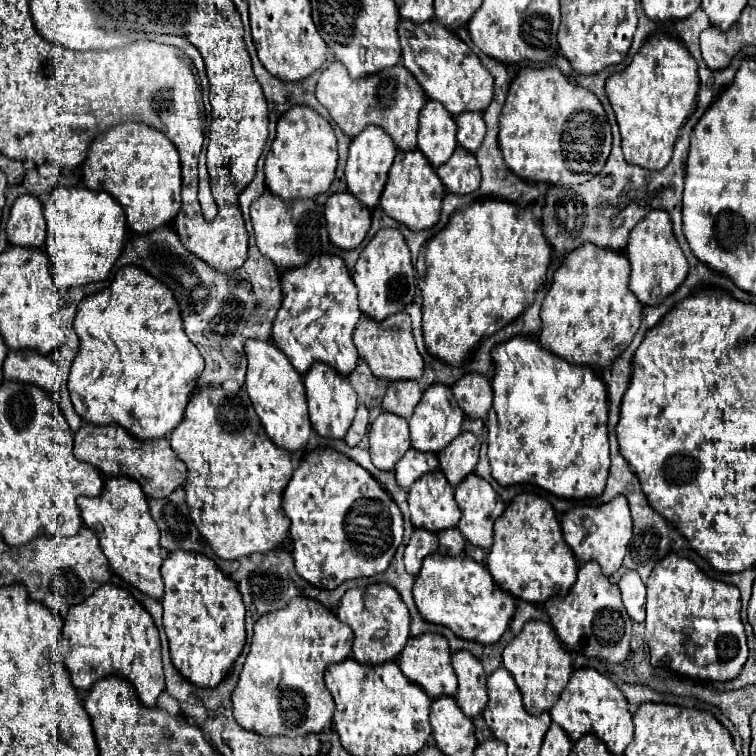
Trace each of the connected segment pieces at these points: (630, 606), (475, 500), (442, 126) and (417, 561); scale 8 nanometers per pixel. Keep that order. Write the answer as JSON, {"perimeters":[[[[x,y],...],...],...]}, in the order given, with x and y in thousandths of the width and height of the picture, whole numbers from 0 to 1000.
{"perimeters":[[[[828,757],[820,770],[817,778],[823,783],[823,794],[825,794],[825,804],[831,807],[831,815],[841,823],[852,823],[854,817],[854,778],[849,765],[841,757]]],[[[619,627],[603,643],[603,664],[611,675],[606,701],[619,717],[646,728],[651,722],[651,693],[669,667],[656,648],[632,627]]],[[[566,132],[556,146],[553,198],[569,212],[574,222],[587,217],[603,196],[601,153],[577,132]]],[[[548,698],[542,717],[534,728],[534,746],[537,746],[537,757],[550,762],[556,757],[558,741],[566,733],[574,733],[579,728],[579,712],[574,704],[561,701],[561,698]]]]}

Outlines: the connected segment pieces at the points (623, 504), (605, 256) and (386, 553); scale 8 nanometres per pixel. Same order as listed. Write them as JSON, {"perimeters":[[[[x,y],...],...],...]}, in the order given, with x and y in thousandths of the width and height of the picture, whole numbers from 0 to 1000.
{"perimeters":[[[[823,653],[794,669],[762,669],[746,680],[741,693],[749,720],[757,725],[759,735],[767,743],[788,741],[802,762],[812,759],[823,749],[825,733],[831,728],[831,717],[836,712],[833,669]]],[[[783,320],[757,331],[746,341],[741,354],[733,360],[730,378],[717,399],[717,410],[714,410],[717,460],[728,463],[730,468],[746,474],[754,481],[767,481],[767,484],[810,481],[810,476],[815,476],[815,471],[820,471],[820,466],[825,466],[825,460],[836,452],[836,444],[841,442],[849,418],[849,402],[841,397],[841,389],[833,384],[831,373],[833,373],[833,349],[825,333],[794,328]]],[[[418,593],[402,603],[373,653],[373,672],[386,690],[384,709],[392,757],[421,778],[439,780],[458,767],[508,757],[532,717],[532,677],[519,656],[487,622],[439,593]]]]}

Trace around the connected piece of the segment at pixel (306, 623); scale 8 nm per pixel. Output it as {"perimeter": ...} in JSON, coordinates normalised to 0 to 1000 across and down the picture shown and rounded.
{"perimeter":[[[392,791],[378,804],[344,815],[336,825],[331,865],[307,915],[307,937],[312,955],[325,966],[349,974],[389,976],[413,968],[426,968],[439,955],[442,944],[442,926],[429,905],[429,886],[434,878],[458,873],[466,862],[466,849],[466,831],[460,831],[460,825],[455,823],[447,823],[447,817],[431,802],[410,791]]]}

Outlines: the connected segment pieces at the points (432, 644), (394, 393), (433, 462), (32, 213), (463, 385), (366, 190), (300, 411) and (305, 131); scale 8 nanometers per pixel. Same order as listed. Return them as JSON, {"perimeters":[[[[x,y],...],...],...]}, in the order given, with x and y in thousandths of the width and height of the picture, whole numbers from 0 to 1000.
{"perimeters":[[[[556,839],[550,844],[542,844],[537,857],[529,865],[529,884],[537,892],[540,899],[545,899],[548,905],[553,905],[556,910],[561,910],[561,915],[569,923],[577,921],[601,921],[603,910],[606,910],[606,899],[603,899],[603,889],[595,878],[595,857],[593,857],[593,847],[582,839]]],[[[521,503],[516,505],[508,529],[505,529],[505,540],[511,545],[519,545],[524,550],[532,553],[542,553],[548,537],[556,532],[558,526],[558,516],[553,511],[553,505],[548,503]]],[[[542,593],[534,606],[524,614],[524,635],[526,640],[540,648],[556,630],[579,622],[579,606],[571,598],[550,598]]],[[[26,259],[13,280],[8,310],[13,323],[53,328],[61,317],[61,286],[48,259]]],[[[619,492],[601,505],[598,519],[608,529],[608,540],[622,553],[640,553],[651,540],[651,513],[648,500],[640,495]]],[[[487,167],[481,169],[463,190],[463,206],[458,214],[458,241],[460,241],[460,254],[466,254],[479,270],[484,270],[487,275],[497,275],[505,249],[511,243],[513,235],[513,225],[521,214],[526,196],[521,190],[521,185],[500,167]]],[[[325,450],[325,474],[328,474],[328,495],[325,495],[325,519],[336,534],[339,548],[347,556],[352,574],[360,585],[376,595],[402,593],[407,577],[413,571],[407,556],[407,540],[402,529],[399,495],[394,495],[381,474],[365,460],[360,450]]],[[[386,140],[370,159],[365,169],[365,183],[360,188],[357,204],[352,206],[349,230],[352,246],[360,257],[373,265],[389,262],[415,262],[431,254],[442,238],[444,225],[444,180],[439,167],[410,140]]]]}

